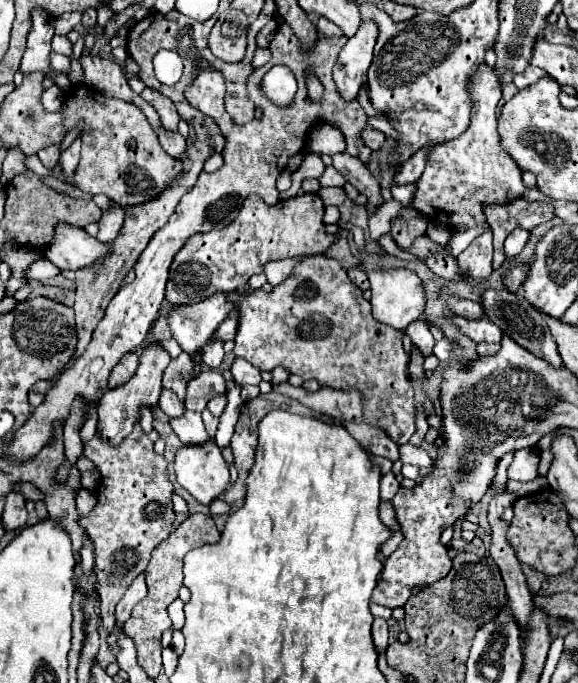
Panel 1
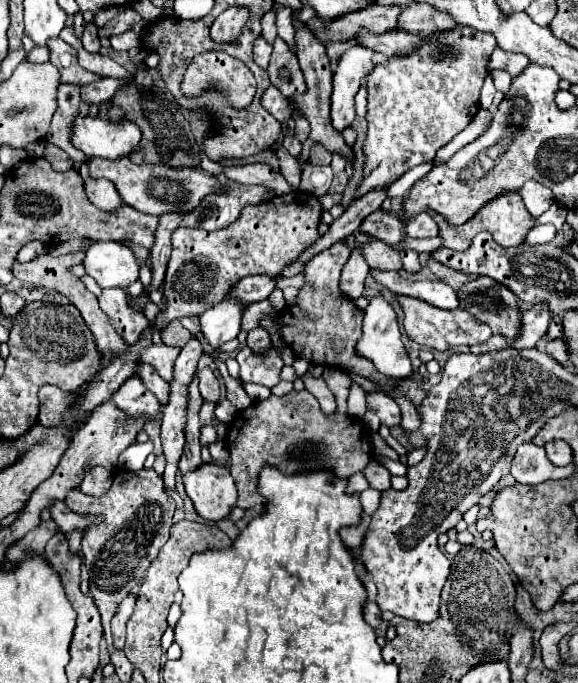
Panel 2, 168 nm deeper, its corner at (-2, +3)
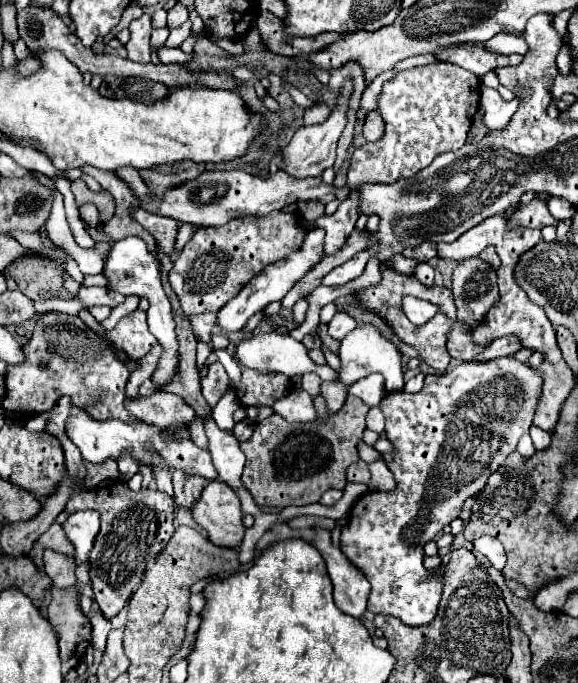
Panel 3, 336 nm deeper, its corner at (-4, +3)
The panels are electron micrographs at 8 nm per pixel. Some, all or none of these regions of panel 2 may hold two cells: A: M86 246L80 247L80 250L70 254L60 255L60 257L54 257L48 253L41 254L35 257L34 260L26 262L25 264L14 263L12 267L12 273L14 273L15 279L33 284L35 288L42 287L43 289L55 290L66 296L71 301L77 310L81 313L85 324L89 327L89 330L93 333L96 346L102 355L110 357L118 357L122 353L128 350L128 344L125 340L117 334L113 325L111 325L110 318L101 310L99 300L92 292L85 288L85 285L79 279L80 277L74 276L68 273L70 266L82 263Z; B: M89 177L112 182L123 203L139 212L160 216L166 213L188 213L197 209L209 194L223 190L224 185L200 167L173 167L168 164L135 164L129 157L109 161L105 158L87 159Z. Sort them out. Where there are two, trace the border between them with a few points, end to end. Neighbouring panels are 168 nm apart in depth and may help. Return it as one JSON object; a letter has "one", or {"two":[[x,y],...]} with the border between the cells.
{"A":"one","B":"one"}

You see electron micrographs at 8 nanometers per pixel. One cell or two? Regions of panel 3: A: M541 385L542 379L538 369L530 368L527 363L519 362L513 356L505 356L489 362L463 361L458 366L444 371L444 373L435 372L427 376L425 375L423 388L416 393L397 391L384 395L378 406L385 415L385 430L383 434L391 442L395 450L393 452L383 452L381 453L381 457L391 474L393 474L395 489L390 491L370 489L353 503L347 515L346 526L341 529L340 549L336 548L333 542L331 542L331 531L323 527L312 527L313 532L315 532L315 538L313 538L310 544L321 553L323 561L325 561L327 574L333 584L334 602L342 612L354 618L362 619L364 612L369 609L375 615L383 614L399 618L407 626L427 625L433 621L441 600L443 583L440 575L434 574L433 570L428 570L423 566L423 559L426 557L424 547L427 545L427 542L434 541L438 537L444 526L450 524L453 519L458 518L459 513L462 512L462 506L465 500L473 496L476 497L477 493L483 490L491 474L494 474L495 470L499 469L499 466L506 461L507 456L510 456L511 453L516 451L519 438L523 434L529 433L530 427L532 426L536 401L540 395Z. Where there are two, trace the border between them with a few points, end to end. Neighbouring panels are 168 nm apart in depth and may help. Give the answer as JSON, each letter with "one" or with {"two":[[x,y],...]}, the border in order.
{"A":{"two":[[339,549],[362,572],[369,582],[370,590],[367,596],[367,609]]}}

